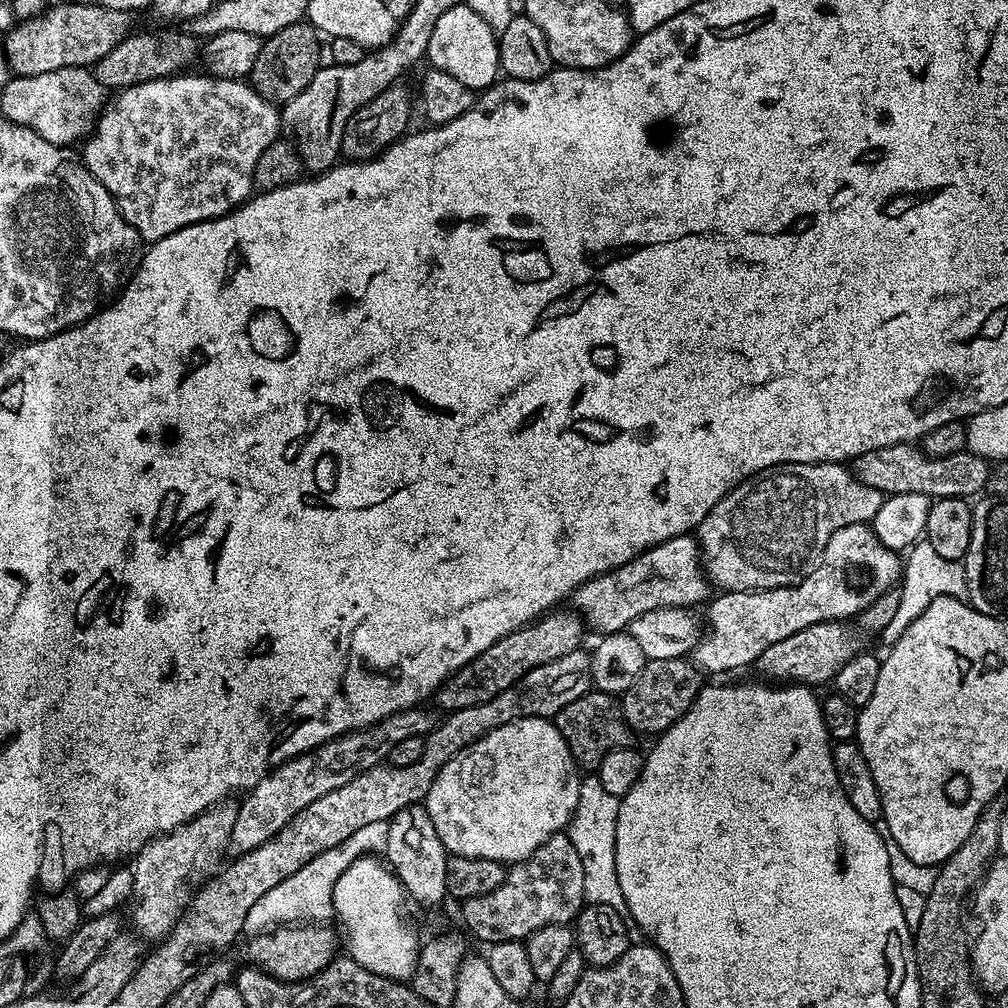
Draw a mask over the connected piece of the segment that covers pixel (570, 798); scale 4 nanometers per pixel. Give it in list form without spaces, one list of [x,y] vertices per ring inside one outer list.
[[[527,716],[521,720],[510,722],[506,726],[498,726],[494,730],[490,730],[490,734],[476,740],[470,747],[461,750],[450,762],[446,762],[446,766],[442,766],[438,778],[434,778],[434,786],[430,786],[428,795],[424,797],[422,803],[424,809],[430,814],[430,822],[434,822],[434,830],[438,830],[438,838],[442,838],[442,846],[451,855],[493,860],[499,864],[511,866],[523,864],[525,860],[536,855],[538,846],[542,846],[552,836],[563,833],[567,829],[574,810],[578,806],[581,779],[581,769],[577,767],[575,758],[571,756],[570,748],[566,744],[566,739],[556,728],[555,723],[542,716]]]

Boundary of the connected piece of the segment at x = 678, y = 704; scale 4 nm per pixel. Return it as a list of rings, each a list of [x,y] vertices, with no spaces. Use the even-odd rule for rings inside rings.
[[[688,658],[647,661],[638,678],[634,678],[634,682],[622,693],[622,711],[626,724],[636,734],[665,732],[692,707],[694,698],[702,687],[700,676],[702,677],[701,669]]]

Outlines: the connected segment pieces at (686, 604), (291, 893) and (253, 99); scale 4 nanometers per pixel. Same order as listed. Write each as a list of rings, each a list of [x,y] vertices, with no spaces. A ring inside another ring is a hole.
[[[685,534],[653,544],[630,562],[587,580],[572,593],[570,604],[591,631],[593,628],[600,632],[596,634],[611,634],[625,631],[634,618],[642,618],[642,614],[650,614],[650,610],[695,609],[695,604],[703,605],[709,599],[708,588],[710,581],[702,563],[700,545],[695,535]]]
[[[387,821],[374,822],[373,825],[362,826],[338,847],[314,857],[301,870],[296,871],[290,878],[284,879],[268,890],[250,908],[243,923],[243,933],[248,936],[260,935],[275,927],[290,926],[301,923],[325,923],[334,915],[333,892],[337,882],[346,869],[356,860],[366,855],[385,855],[389,846],[389,826]],[[329,918],[329,920],[327,920]]]
[[[173,74],[163,80],[151,80],[145,84],[135,84],[133,88],[123,89],[116,101],[109,103],[100,113],[94,131],[83,141],[84,156],[82,163],[85,168],[106,186],[106,190],[116,199],[118,210],[124,216],[124,220],[130,226],[134,226],[141,241],[151,242],[166,238],[166,234],[174,234],[174,230],[182,230],[191,224],[197,224],[203,220],[212,220],[215,216],[224,216],[232,209],[240,207],[254,192],[254,166],[258,166],[258,160],[262,158],[262,152],[266,146],[270,146],[281,135],[282,116],[277,105],[272,103],[252,88],[248,82],[238,80],[222,80],[210,74],[204,76],[188,76],[189,74]]]

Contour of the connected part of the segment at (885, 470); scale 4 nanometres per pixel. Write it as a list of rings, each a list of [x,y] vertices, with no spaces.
[[[895,444],[878,450],[870,450],[851,461],[850,471],[866,486],[884,493],[885,497],[898,494],[926,494],[933,498],[958,496],[979,497],[988,487],[989,461],[967,450],[948,457],[928,456],[912,444]]]

